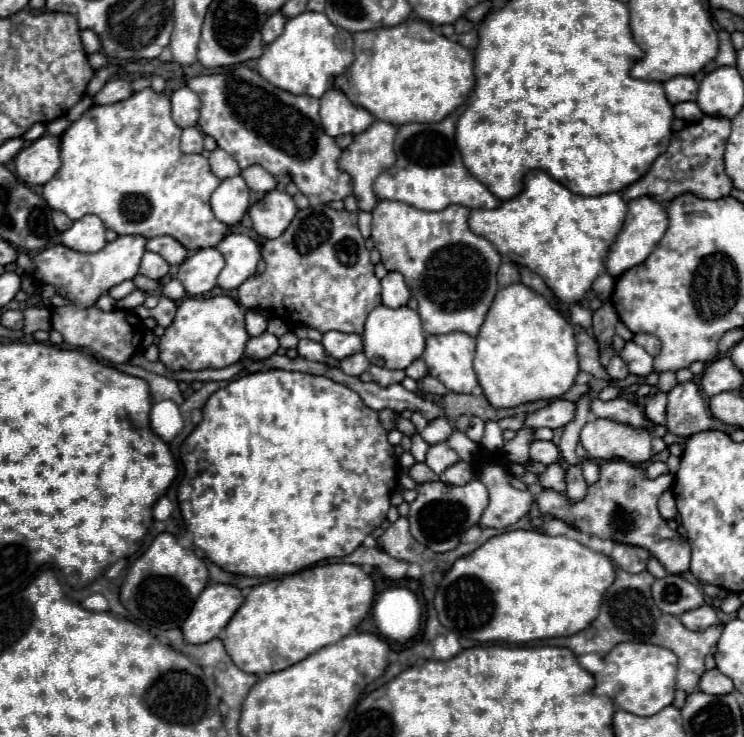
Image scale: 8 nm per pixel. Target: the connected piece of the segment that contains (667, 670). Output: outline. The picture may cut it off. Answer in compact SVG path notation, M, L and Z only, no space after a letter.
M642 642L618 644L606 658L604 668L594 675L596 694L608 694L614 702L636 716L652 716L662 708L670 706L674 700L674 678L676 678L678 658L674 652Z

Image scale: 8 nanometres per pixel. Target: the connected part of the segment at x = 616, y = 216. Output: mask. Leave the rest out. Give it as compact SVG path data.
M532 170L524 180L524 190L494 210L472 210L470 228L484 236L494 248L516 264L524 264L540 274L546 286L568 304L584 300L592 282L606 272L604 260L626 216L626 202L618 192L604 196L572 194L548 174Z

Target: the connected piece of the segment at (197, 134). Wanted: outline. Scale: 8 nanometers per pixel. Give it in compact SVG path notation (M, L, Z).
M192 126L192 128L184 128L182 130L182 140L180 140L180 148L186 154L200 154L204 150L204 134Z

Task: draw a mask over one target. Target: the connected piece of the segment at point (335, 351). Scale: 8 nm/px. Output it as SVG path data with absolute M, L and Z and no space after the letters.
M326 332L322 338L322 346L330 356L334 356L336 360L342 360L344 356L362 352L362 336L344 334L344 332Z

